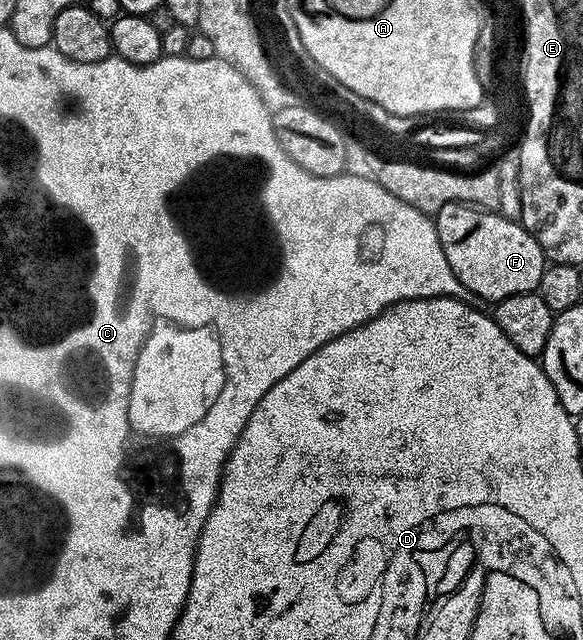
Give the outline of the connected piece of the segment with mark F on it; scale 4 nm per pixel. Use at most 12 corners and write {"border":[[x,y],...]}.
{"border":[[457,202],[433,219],[460,285],[498,302],[538,289],[519,220]]}

